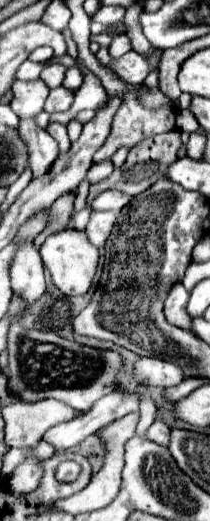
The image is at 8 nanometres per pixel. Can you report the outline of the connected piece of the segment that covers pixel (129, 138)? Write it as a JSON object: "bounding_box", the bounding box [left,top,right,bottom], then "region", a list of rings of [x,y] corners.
{"bounding_box":[94,94,176,162],"region":[[[132,94],[122,98],[122,106],[112,122],[112,132],[102,144],[102,148],[94,154],[94,162],[110,160],[118,148],[134,148],[144,138],[164,134],[174,130],[176,112],[166,106],[160,110],[142,108]]]}

